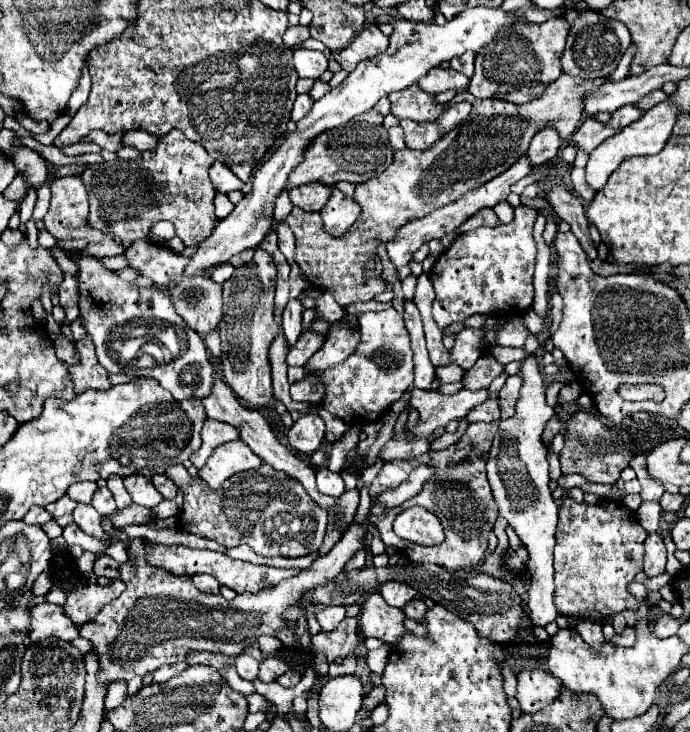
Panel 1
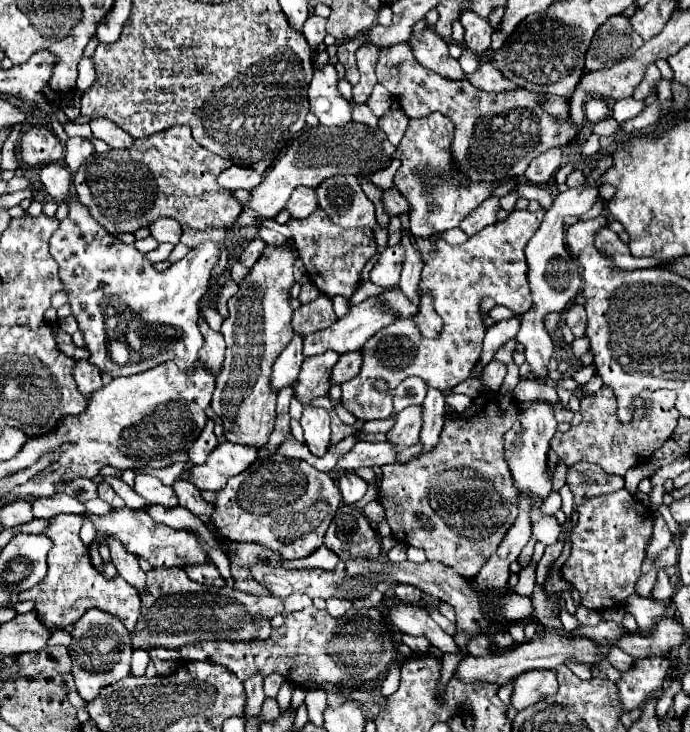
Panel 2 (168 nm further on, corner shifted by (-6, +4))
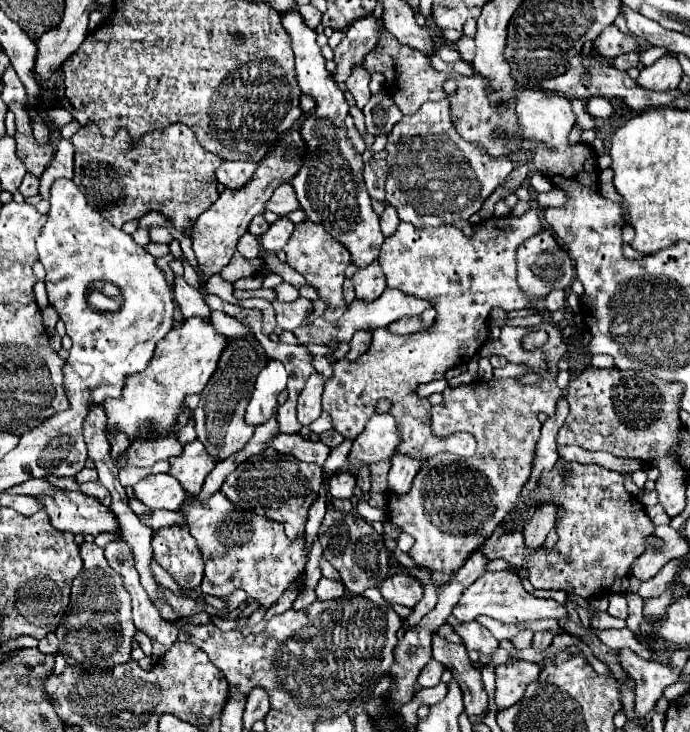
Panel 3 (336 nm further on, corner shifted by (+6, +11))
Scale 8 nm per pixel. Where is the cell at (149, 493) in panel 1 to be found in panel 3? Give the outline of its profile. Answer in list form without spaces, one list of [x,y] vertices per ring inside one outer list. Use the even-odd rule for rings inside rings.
[[[150,474],[134,484],[134,494],[150,508],[178,510],[186,492],[170,474]]]

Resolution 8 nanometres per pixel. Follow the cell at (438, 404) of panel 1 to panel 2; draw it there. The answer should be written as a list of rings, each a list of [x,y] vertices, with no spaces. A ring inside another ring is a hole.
[[[412,405],[396,415],[394,427],[386,433],[386,439],[396,447],[396,453],[418,443],[418,433],[422,427],[422,407]]]

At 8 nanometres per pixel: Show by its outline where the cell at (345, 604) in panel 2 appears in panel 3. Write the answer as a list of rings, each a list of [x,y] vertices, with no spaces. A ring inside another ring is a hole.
[[[320,578],[318,586],[316,586],[316,596],[318,596],[318,600],[334,600],[334,598],[342,598],[344,590],[346,588],[342,582]]]

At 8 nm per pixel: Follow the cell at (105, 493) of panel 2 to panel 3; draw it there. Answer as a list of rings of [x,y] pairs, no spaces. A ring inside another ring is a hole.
[[[100,480],[84,482],[84,484],[80,486],[80,490],[82,490],[86,496],[94,496],[94,498],[98,498],[104,506],[110,506],[110,492],[106,490],[106,486],[104,486]]]

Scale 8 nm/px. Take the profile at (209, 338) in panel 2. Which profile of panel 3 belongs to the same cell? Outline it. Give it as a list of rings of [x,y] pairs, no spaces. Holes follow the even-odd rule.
[[[176,292],[176,302],[178,302],[178,308],[186,318],[192,318],[192,316],[202,316],[202,320],[208,320],[210,318],[210,308],[206,306],[206,302],[202,300],[200,292]]]

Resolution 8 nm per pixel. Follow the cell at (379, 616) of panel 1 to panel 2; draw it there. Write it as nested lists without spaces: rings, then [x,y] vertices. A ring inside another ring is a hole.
[[[416,605],[392,607],[388,621],[394,625],[394,629],[398,629],[404,635],[426,637],[432,645],[442,649],[442,653],[454,653],[454,655],[460,653],[460,647],[456,647],[456,641],[448,633],[444,633],[422,607],[416,607]]]

